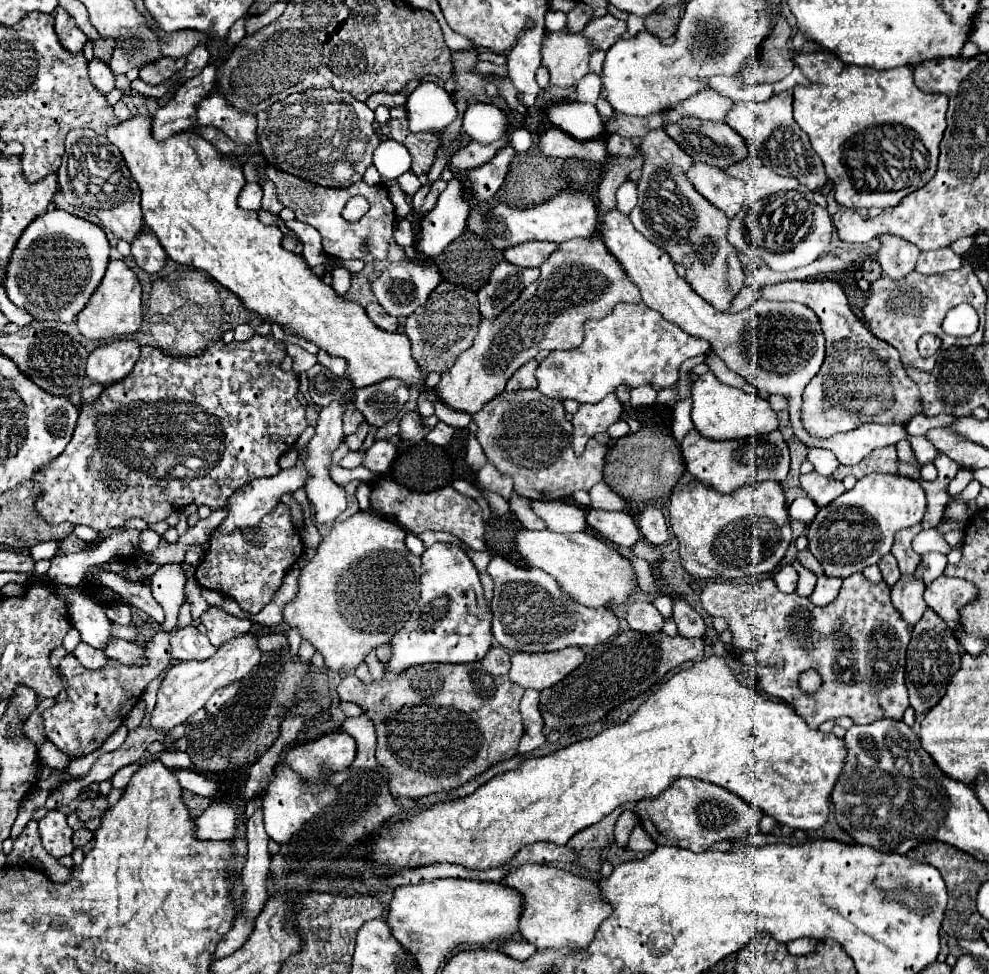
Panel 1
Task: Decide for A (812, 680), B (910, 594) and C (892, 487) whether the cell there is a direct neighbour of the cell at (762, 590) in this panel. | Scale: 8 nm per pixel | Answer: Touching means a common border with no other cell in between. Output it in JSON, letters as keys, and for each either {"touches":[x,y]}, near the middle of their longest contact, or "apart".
{"A":{"touches":[802,688]},"B":{"touches":[897,609]},"C":{"touches":[852,573]}}

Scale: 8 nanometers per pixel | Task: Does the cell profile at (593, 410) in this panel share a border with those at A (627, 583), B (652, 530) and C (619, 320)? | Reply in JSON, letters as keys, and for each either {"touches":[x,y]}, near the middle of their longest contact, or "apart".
{"A":"apart","B":"apart","C":{"touches":[597,401]}}

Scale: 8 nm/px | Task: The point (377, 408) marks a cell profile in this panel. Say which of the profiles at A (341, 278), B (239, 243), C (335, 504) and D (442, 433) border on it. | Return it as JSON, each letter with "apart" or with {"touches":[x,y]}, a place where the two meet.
{"A":"apart","B":{"touches":[385,379]},"C":{"touches":[356,407]},"D":"apart"}

